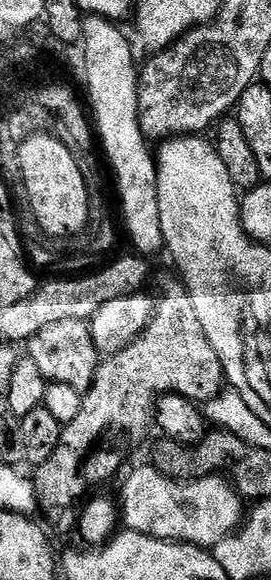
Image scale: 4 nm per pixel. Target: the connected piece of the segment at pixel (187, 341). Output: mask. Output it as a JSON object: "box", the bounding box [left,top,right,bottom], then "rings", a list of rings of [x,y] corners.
{"box":[33,279,225,532],"rings":[[[178,279],[163,288],[163,297],[153,304],[151,320],[132,344],[102,361],[95,381],[80,402],[73,421],[63,425],[57,448],[45,463],[34,469],[33,483],[42,519],[59,532],[76,531],[85,501],[98,484],[119,472],[123,459],[153,428],[153,413],[159,397],[166,393],[194,402],[206,402],[225,388],[223,363],[205,338],[191,296]]]}

